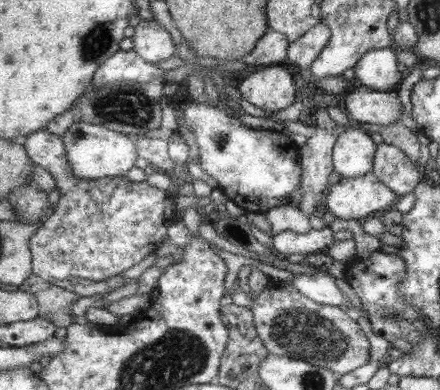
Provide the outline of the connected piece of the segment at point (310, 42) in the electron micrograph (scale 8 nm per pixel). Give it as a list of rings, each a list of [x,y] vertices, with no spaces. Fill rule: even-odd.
[[[328,23],[317,24],[303,38],[290,44],[288,61],[304,70],[311,69],[328,46],[330,38],[332,38],[332,29]]]

